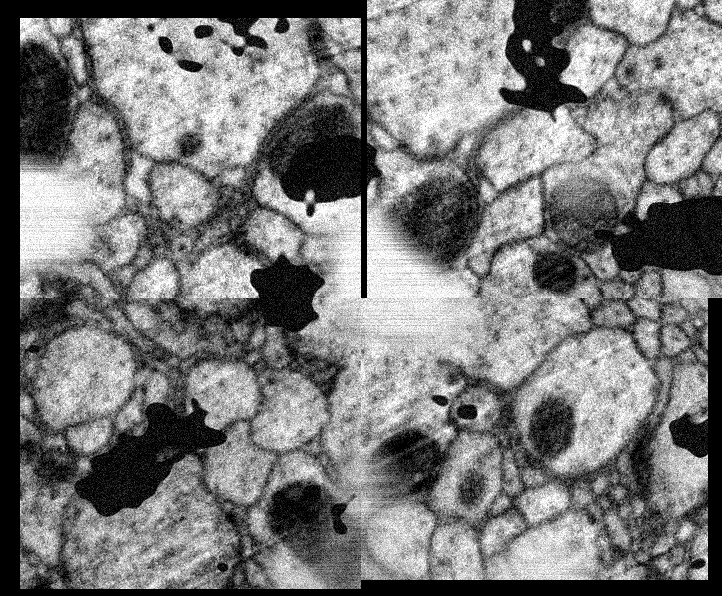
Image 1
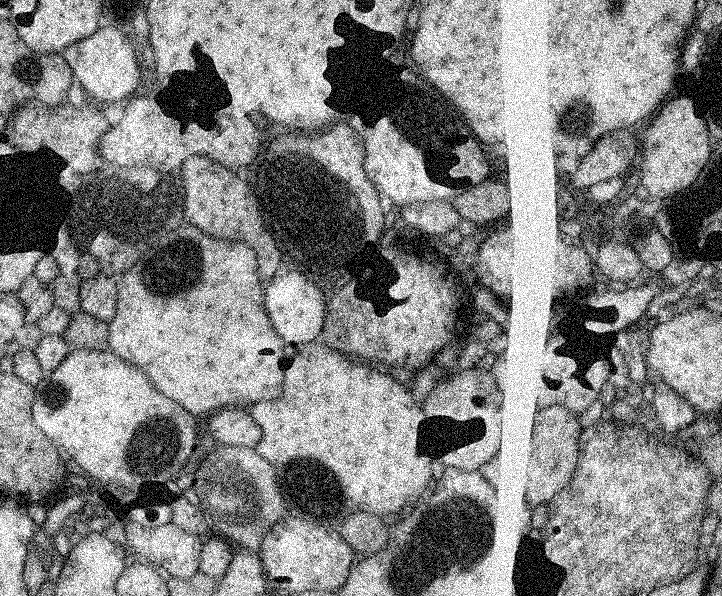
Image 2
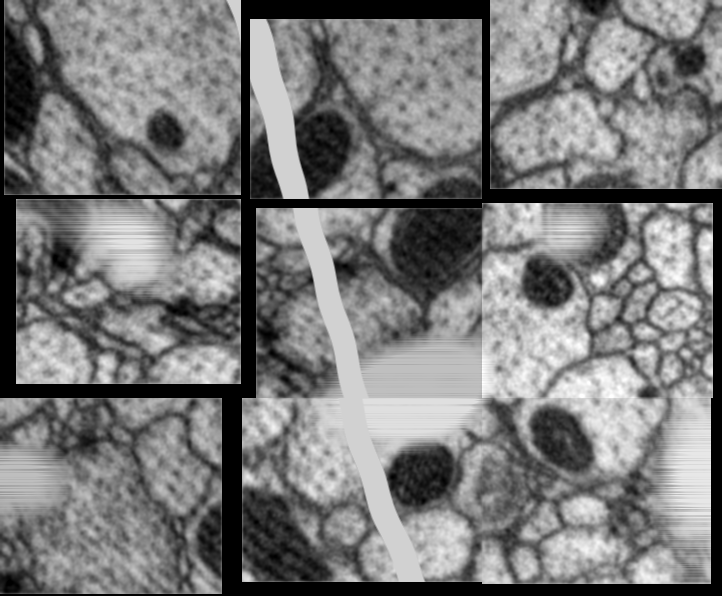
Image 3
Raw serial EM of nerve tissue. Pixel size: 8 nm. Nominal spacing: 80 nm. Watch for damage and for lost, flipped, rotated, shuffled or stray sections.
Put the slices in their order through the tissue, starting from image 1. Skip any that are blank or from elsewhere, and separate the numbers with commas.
1, 3, 2

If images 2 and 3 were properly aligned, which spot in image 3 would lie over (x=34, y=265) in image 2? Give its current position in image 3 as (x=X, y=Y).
(x=649, y=271)

